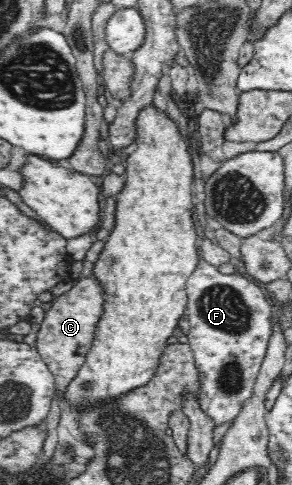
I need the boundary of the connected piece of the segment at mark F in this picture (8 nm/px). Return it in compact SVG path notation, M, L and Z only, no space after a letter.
M202 256L186 283L190 344L199 369L197 402L214 425L232 421L252 395L256 376L264 359L274 321L270 298L264 289L240 269L224 275Z

